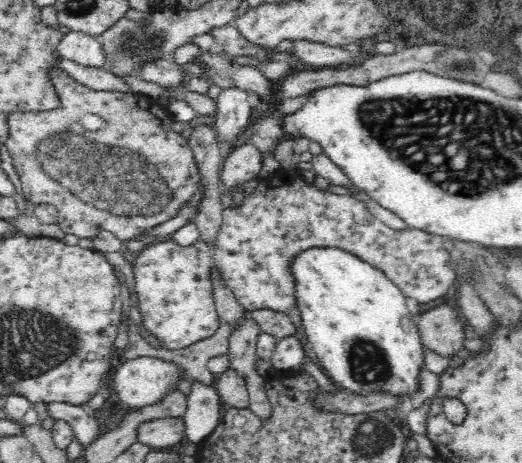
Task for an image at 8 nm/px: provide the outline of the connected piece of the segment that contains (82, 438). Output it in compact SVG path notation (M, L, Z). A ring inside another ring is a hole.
M68 401L50 402L42 405L48 408L52 417L64 419L74 429L74 435L84 446L91 443L99 433L97 420L89 413L84 405L69 403Z

